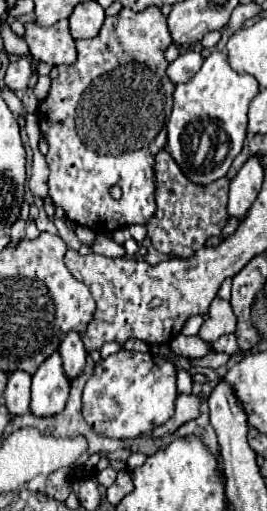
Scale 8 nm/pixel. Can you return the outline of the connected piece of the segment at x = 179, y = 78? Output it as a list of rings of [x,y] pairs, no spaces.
[[[187,51],[187,53],[179,55],[173,63],[169,63],[167,75],[173,85],[187,83],[199,71],[201,63],[203,63],[203,57],[197,51]]]

